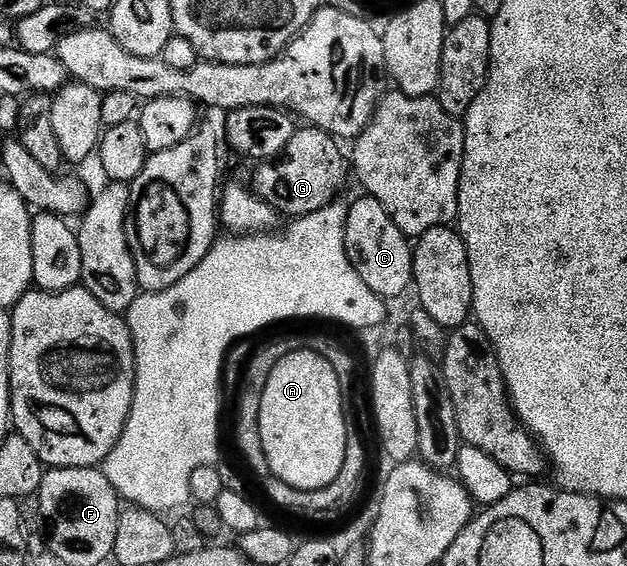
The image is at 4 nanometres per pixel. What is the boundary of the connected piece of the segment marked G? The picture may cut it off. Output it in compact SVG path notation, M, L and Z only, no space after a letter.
M302 127L295 132L294 138L288 143L288 147L282 152L282 156L275 157L265 163L259 164L254 173L254 185L252 192L261 201L267 201L273 209L277 209L279 214L293 219L303 217L309 213L315 213L330 205L339 196L338 193L346 185L346 173L348 177L348 157L342 154L342 149L337 140L331 137L322 129L313 127Z

